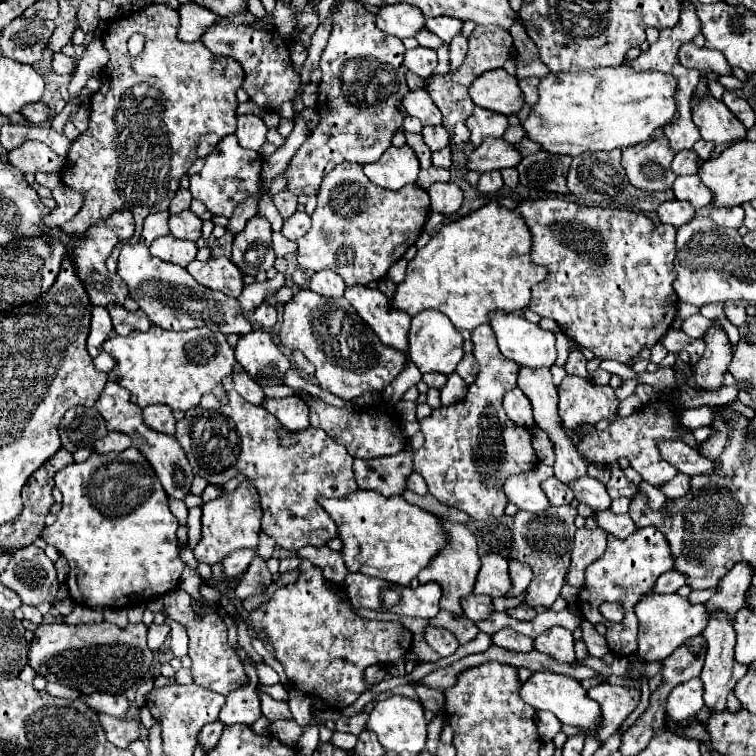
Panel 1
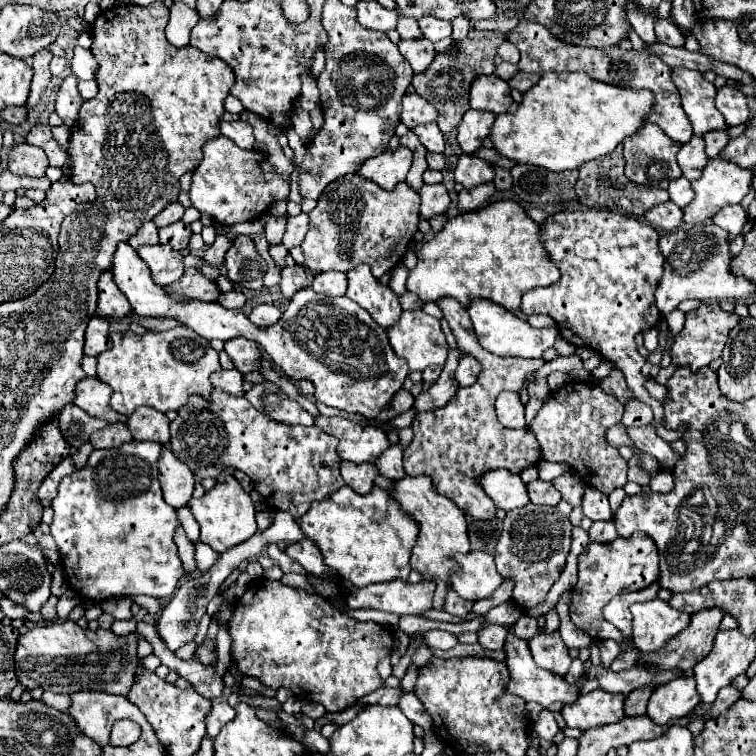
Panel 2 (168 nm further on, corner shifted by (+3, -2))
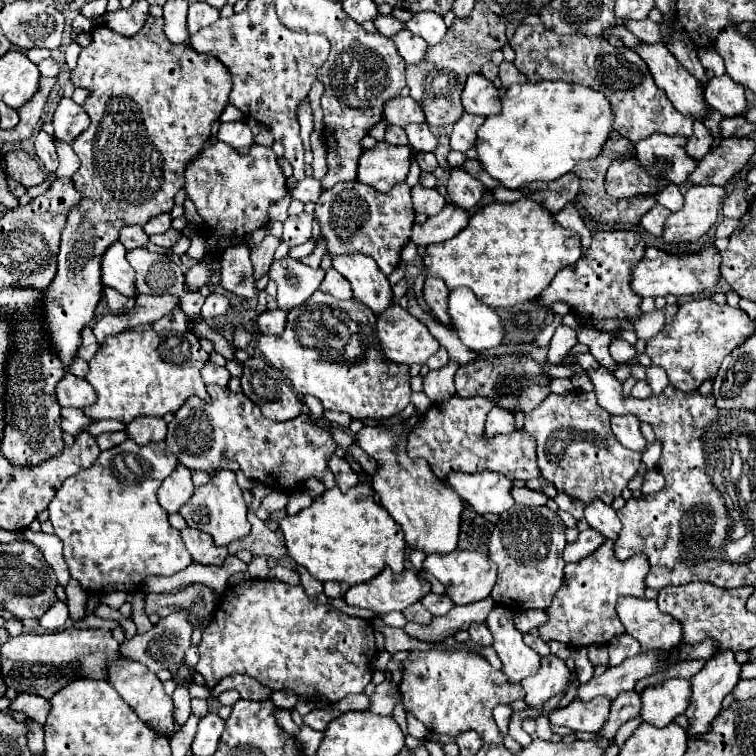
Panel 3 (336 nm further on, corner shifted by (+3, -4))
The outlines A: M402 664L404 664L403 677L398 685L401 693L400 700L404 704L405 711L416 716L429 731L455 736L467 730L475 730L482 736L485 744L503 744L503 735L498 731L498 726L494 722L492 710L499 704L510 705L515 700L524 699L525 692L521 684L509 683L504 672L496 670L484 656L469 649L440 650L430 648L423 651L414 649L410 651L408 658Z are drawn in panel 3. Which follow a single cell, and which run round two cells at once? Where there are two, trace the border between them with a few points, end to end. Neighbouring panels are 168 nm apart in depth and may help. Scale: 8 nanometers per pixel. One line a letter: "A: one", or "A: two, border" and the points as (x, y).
A: one

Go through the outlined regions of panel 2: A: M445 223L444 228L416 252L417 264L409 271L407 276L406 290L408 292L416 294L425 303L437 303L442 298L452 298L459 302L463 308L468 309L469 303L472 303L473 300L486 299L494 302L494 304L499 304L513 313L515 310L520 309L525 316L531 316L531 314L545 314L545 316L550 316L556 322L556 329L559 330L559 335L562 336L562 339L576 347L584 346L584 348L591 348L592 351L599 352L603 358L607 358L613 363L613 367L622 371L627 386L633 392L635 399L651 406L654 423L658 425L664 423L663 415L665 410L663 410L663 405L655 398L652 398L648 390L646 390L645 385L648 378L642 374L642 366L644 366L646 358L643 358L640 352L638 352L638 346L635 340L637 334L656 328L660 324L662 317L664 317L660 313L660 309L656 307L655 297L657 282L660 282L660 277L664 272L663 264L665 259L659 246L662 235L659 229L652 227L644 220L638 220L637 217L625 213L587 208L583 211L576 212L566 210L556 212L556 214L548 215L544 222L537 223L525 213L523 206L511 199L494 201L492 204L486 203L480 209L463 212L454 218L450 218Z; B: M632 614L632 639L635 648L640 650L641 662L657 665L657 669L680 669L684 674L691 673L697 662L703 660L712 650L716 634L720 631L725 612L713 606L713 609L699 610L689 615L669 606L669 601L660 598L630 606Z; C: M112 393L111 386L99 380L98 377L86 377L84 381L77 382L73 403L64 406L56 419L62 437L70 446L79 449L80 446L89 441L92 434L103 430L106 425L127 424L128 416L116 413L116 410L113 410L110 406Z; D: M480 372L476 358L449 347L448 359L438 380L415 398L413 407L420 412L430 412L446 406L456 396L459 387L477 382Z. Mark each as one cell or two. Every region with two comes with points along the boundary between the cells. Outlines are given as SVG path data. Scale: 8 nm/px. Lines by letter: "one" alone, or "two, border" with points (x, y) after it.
A: two, border (539, 223), (539, 242), (560, 275), (554, 283), (529, 289), (521, 297), (520, 308)
B: two, border (691, 615), (687, 626), (675, 633), (659, 649), (652, 653), (641, 653)
C: two, border (73, 404), (91, 414), (109, 423)
D: two, border (462, 354), (454, 370), (454, 379), (459, 386)

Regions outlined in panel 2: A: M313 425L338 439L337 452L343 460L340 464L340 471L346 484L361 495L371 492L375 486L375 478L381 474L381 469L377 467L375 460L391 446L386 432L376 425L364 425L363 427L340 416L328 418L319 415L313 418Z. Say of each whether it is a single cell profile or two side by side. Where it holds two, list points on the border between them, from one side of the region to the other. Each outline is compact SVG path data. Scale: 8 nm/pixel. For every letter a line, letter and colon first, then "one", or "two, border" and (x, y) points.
A: two, border (343, 461), (359, 462), (374, 462)

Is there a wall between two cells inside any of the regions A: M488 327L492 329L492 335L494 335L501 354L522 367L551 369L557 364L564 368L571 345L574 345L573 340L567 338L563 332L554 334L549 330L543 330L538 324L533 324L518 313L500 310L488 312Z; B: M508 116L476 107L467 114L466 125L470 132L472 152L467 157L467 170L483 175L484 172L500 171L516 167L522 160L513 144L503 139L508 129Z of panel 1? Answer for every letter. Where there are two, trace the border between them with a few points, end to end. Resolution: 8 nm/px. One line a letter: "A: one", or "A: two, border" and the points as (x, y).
A: two, border (556, 334), (554, 338), (554, 348), (556, 350), (555, 363)
B: two, border (502, 137), (486, 137), (473, 148)

